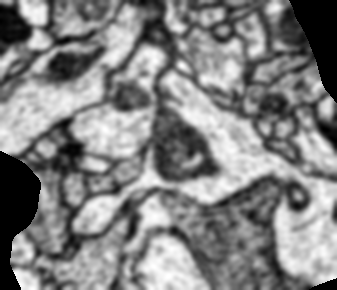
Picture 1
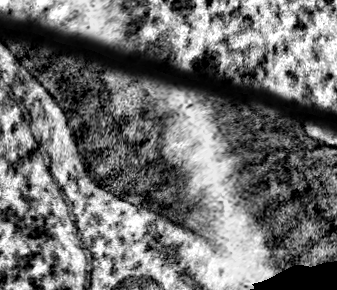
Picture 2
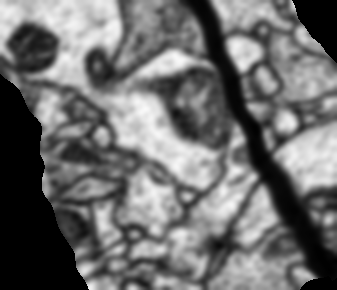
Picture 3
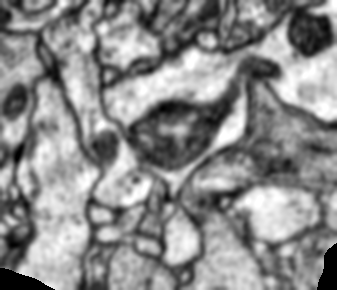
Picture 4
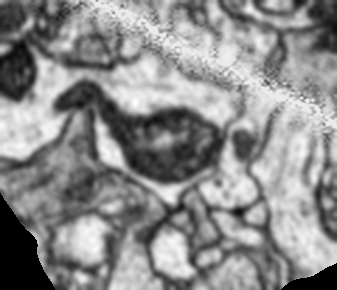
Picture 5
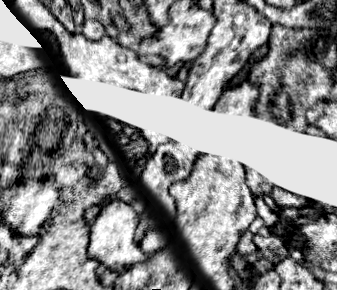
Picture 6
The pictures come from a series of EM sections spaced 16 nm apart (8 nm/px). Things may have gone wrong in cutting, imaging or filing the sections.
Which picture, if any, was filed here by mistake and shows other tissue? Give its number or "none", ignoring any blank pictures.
2

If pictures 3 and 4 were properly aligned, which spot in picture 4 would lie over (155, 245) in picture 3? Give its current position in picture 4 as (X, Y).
(91, 19)

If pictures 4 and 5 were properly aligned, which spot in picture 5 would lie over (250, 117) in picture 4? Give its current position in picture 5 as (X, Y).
(93, 144)

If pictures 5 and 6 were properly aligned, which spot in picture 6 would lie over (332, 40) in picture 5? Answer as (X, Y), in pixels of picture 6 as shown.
(320, 49)

